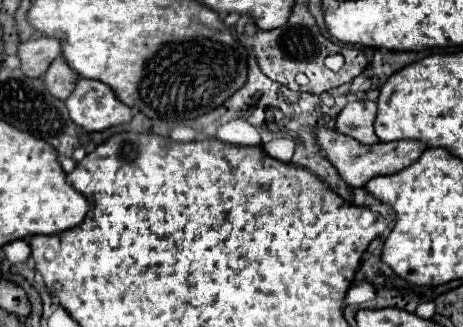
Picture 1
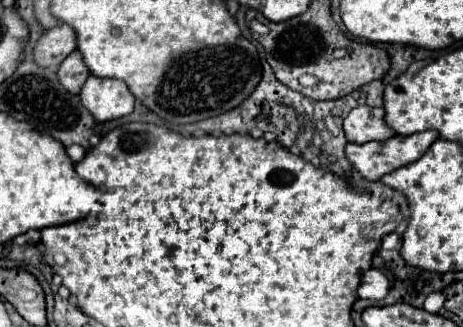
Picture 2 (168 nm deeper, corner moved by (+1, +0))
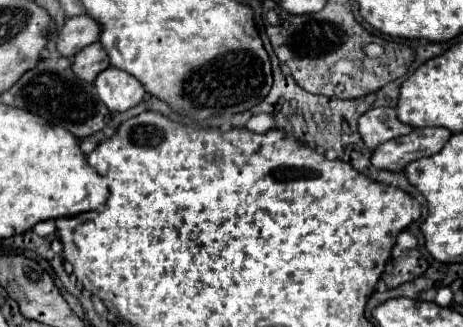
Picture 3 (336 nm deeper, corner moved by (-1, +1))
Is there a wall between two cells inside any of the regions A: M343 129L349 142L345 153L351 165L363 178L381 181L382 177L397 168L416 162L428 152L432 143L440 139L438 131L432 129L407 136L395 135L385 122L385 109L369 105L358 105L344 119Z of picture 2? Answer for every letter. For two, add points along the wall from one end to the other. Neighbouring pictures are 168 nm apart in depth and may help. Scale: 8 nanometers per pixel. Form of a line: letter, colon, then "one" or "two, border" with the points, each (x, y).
A: two, border (394, 136), (382, 141), (371, 140), (365, 143), (349, 143)

